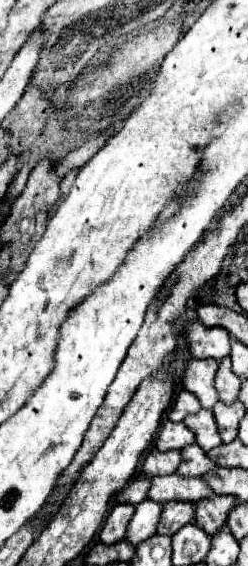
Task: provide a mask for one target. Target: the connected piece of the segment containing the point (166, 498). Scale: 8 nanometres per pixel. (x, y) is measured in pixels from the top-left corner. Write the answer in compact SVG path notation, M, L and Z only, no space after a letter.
M169 474L169 476L159 476L151 480L151 488L147 492L147 498L153 502L171 502L171 500L181 500L181 502L197 502L203 498L213 496L207 484L203 484L201 478L185 478L181 474Z

